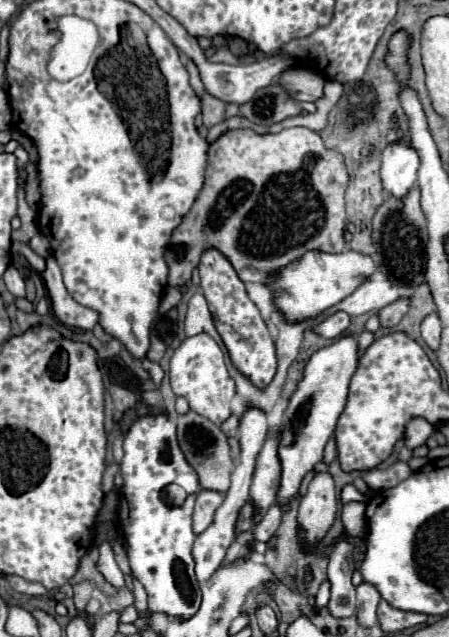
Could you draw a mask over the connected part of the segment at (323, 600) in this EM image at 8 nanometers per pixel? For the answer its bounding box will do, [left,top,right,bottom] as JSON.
[315,580,330,611]

